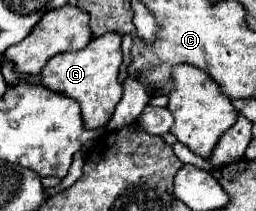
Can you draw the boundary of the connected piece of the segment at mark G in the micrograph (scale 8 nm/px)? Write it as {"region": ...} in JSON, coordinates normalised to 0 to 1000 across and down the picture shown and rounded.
{"region":[[[445,156],[359,185],[320,242],[211,261],[164,327],[164,403],[297,469],[320,507],[320,583],[336,611],[406,602],[477,460],[477,393],[461,384],[477,308],[477,185]]]}

